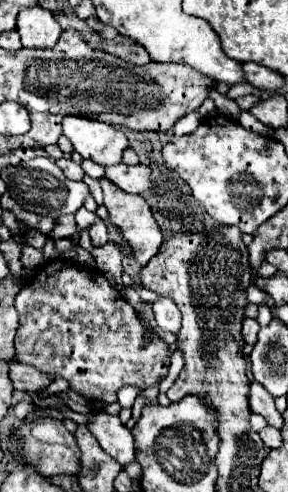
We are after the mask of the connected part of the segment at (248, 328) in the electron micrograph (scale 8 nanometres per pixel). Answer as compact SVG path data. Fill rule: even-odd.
M244 317L242 319L242 337L244 337L246 343L254 345L256 335L258 335L258 329L260 329L260 325L258 325L256 319L250 319L250 317Z

